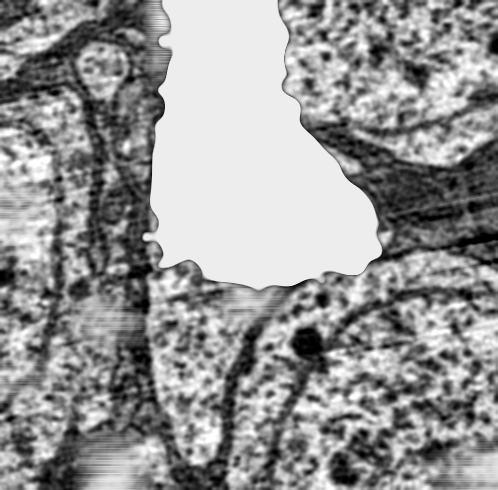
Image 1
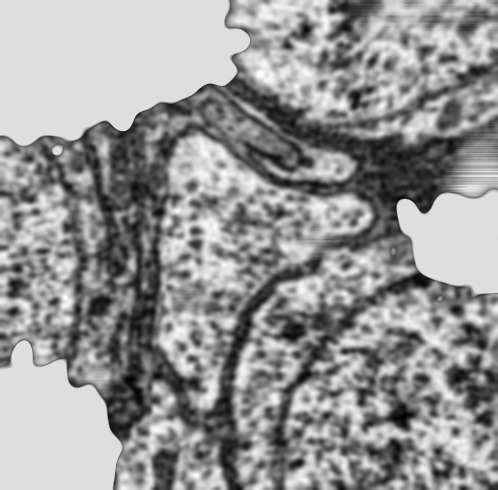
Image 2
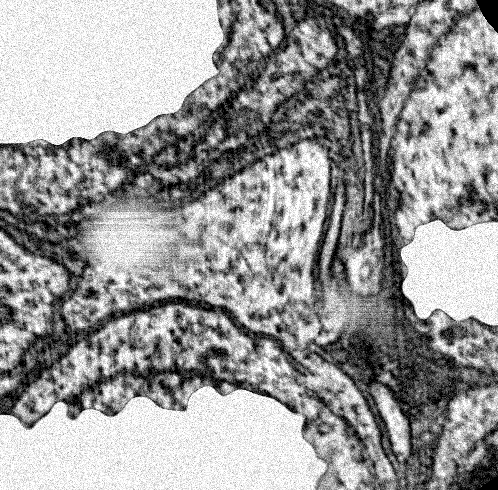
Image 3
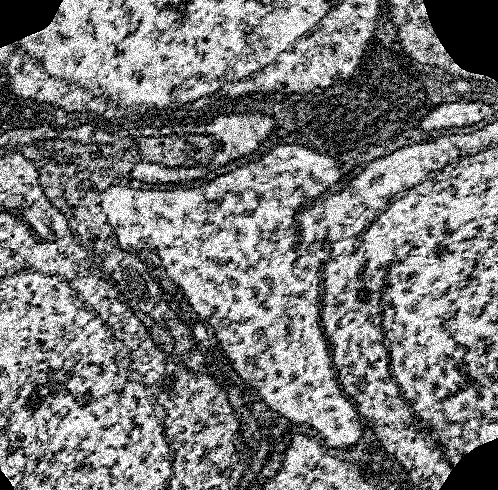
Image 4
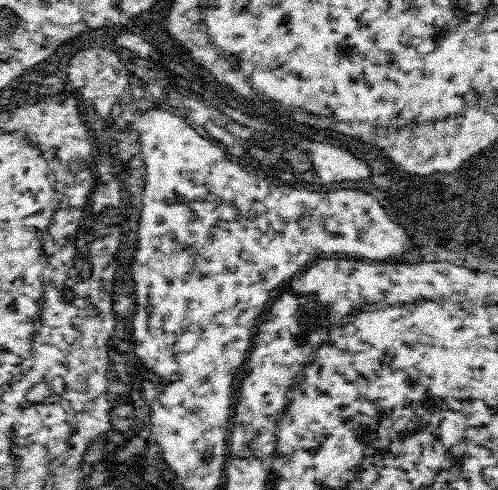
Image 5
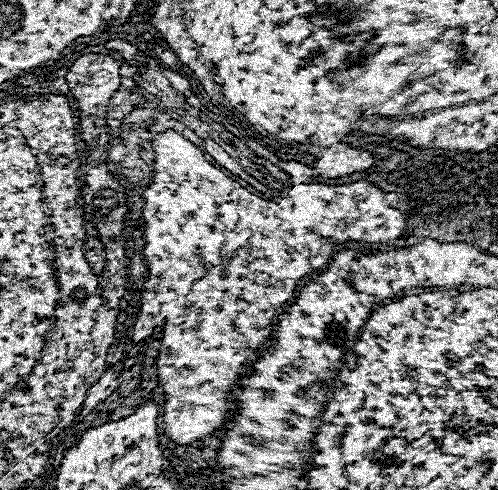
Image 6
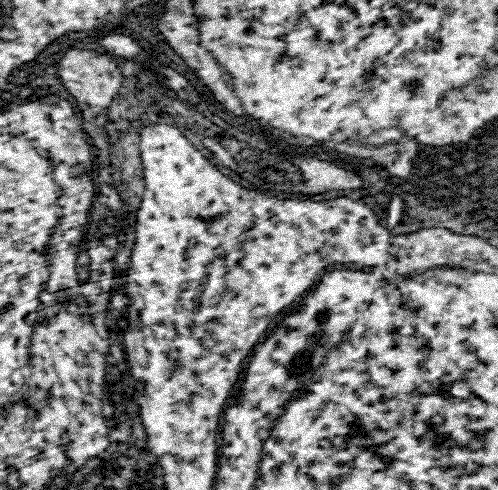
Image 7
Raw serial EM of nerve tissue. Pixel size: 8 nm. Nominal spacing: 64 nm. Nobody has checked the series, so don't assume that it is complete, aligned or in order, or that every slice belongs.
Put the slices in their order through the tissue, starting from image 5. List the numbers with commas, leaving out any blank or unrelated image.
5, 7, 1, 6, 4, 3, 2

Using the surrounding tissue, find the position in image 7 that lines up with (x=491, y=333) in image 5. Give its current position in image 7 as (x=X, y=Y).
(x=482, y=307)

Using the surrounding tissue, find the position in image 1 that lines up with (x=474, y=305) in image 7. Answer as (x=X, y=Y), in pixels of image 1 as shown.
(x=476, y=331)

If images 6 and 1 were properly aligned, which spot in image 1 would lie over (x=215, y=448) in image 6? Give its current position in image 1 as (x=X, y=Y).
(x=222, y=462)

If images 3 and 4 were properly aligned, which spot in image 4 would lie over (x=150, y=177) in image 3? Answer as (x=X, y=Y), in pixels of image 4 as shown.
(x=186, y=353)

